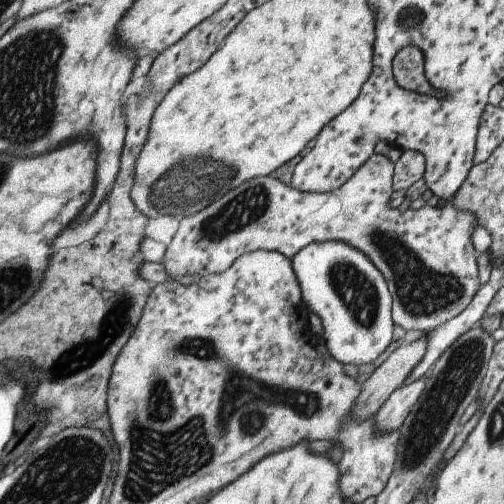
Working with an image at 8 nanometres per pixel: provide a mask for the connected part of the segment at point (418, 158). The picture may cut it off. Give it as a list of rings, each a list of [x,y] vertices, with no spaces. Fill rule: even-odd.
[[[406,149],[395,162],[393,174],[393,190],[406,190],[414,182],[418,182],[425,173],[425,156],[418,151]]]

